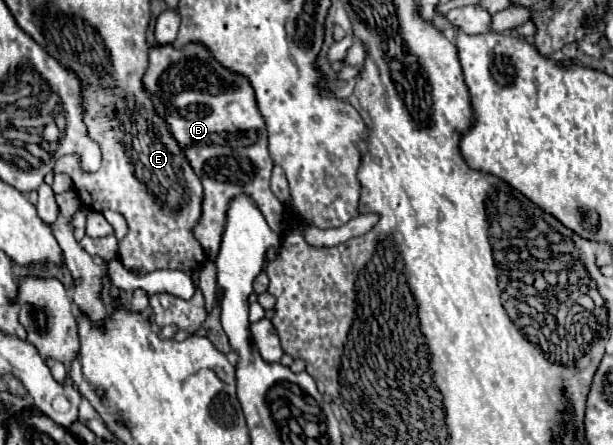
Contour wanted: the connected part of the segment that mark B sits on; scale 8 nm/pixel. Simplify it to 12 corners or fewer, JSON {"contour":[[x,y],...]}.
{"contour":[[154,46],[144,90],[202,182],[214,260],[232,196],[286,230],[264,118],[204,46]]}

